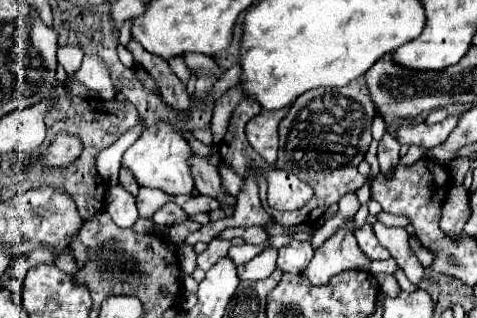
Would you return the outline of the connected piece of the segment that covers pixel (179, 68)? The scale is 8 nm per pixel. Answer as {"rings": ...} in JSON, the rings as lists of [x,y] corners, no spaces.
{"rings":[[[169,59],[169,65],[171,65],[171,69],[175,71],[175,75],[183,81],[183,85],[187,85],[189,83],[189,77],[191,77],[191,73],[189,73],[189,69],[187,69],[187,65],[185,65],[185,61],[181,61],[181,59]]]}

